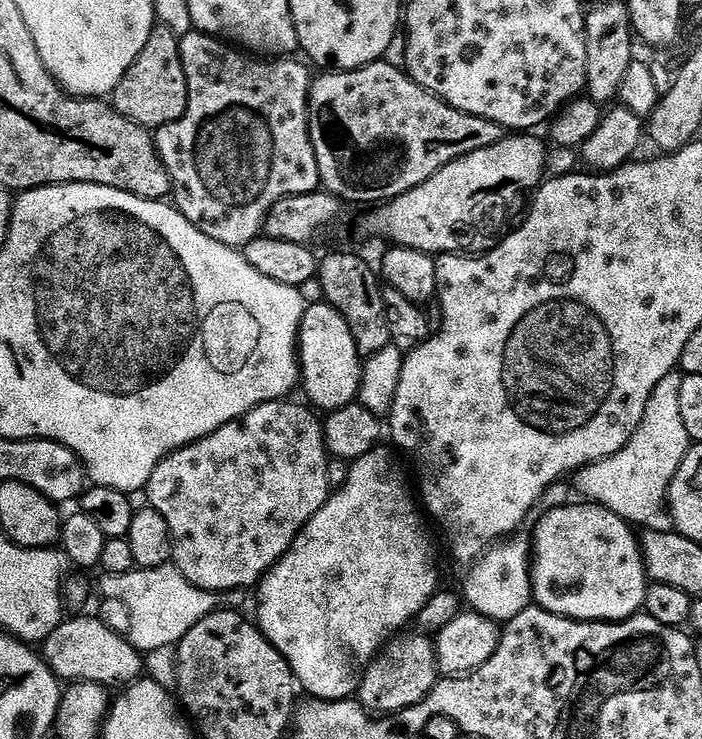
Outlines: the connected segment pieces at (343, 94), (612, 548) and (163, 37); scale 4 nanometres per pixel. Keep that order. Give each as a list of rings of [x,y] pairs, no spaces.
[[[388,62],[367,64],[353,72],[339,70],[320,74],[312,81],[312,100],[324,115],[324,124],[332,135],[336,149],[332,156],[340,167],[340,176],[346,187],[352,191],[356,204],[380,206],[389,200],[399,198],[418,186],[427,184],[443,168],[454,161],[483,148],[494,147],[505,139],[505,129],[486,118],[471,116],[454,110],[445,100],[440,100],[432,92],[412,79],[407,71],[395,68]]]
[[[579,502],[572,504],[569,508],[556,508],[552,513],[545,515],[540,520],[544,525],[544,532],[534,532],[534,552],[540,555],[540,560],[548,564],[548,572],[540,572],[539,576],[532,576],[532,586],[534,589],[534,600],[543,611],[553,612],[559,616],[566,616],[570,620],[583,620],[585,622],[625,622],[633,619],[641,611],[639,609],[644,604],[644,595],[650,586],[649,575],[645,569],[644,552],[641,541],[634,533],[633,525],[629,524],[618,514],[614,514],[609,508],[601,508],[595,502]]]
[[[165,26],[152,29],[152,37],[146,42],[142,54],[120,83],[114,106],[125,118],[149,130],[183,118],[188,110],[188,79],[184,73],[184,57],[180,54],[180,40],[171,29]]]

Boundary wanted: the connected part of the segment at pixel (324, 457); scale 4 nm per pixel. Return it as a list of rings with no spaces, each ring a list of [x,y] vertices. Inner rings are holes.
[[[283,399],[259,404],[254,411],[219,428],[213,436],[167,456],[150,478],[147,503],[170,526],[174,566],[202,590],[225,594],[235,588],[259,585],[287,556],[314,514],[328,501],[330,453],[324,444],[321,417],[316,417],[319,415],[311,407],[288,403],[292,402]]]

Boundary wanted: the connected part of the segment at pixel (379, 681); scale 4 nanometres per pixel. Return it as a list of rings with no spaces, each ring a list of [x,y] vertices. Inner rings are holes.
[[[415,635],[393,639],[364,671],[358,700],[369,712],[404,712],[435,693],[442,676],[437,664],[437,645],[427,635]]]

